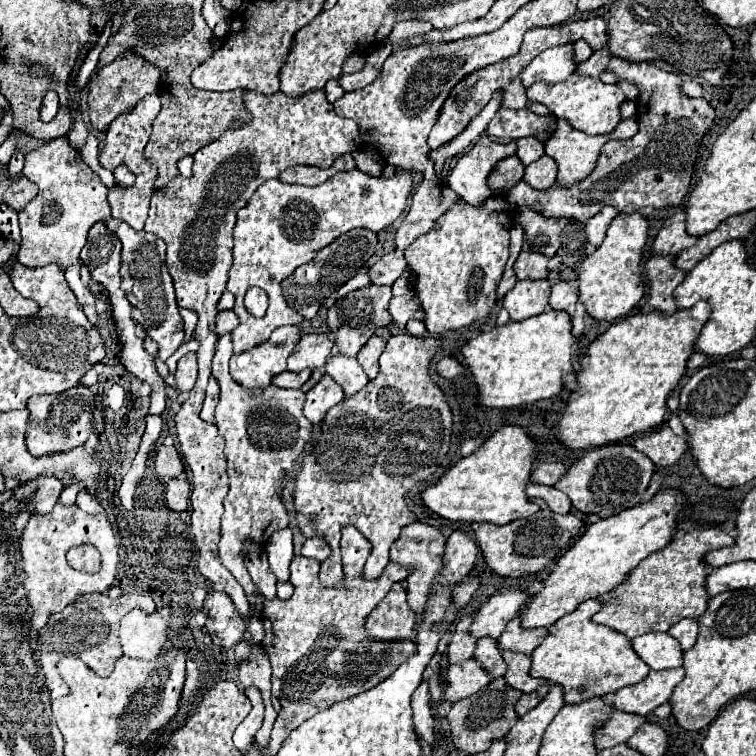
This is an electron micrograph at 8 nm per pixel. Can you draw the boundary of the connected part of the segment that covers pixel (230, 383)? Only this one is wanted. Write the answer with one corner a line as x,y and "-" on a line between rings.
224,334
216,344
216,354
212,360
212,374
220,384
220,402
216,406
216,426
220,436
226,442
226,460
228,460
228,478
230,492
224,498
222,514
222,536
218,542
218,554
222,564
234,574
248,594
248,602
258,610
262,606
260,592
250,580
250,574
244,566
244,540
250,534
264,544
272,532
286,528
290,524
288,510
282,502
282,488
286,482
286,472
294,468
294,462
304,452
304,446
312,434
312,424
302,414
304,396
302,390
276,388
244,388
240,386
228,370
228,360
232,356
230,334

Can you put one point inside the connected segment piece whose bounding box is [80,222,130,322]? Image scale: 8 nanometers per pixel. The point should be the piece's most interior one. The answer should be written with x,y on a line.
102,253

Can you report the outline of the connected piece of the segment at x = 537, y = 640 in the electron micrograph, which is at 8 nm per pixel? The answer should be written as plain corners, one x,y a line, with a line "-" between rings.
514,618
512,622
508,622
504,634
498,638
498,644
502,650
516,650
516,652
532,654
532,650
536,650
546,636
548,636
546,628
524,630
520,624
520,618

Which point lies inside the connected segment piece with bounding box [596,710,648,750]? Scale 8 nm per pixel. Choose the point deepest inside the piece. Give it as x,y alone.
622,725

